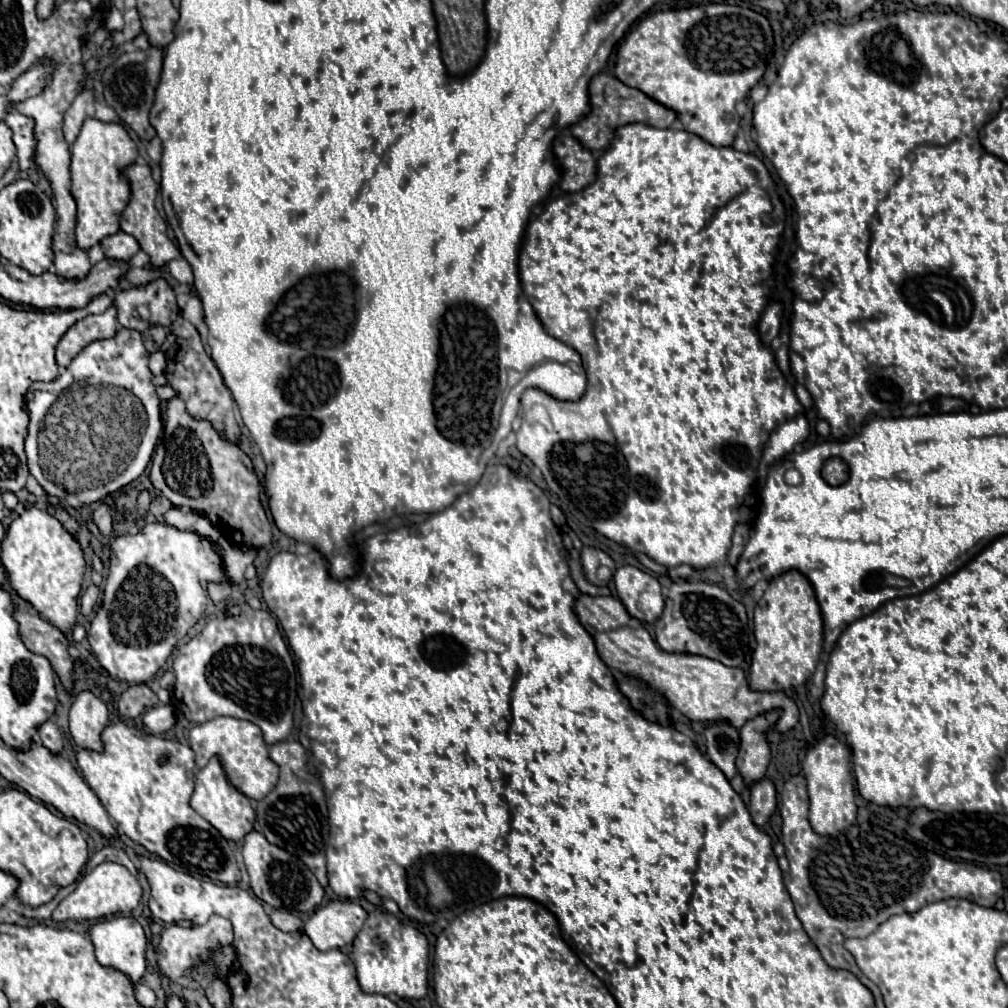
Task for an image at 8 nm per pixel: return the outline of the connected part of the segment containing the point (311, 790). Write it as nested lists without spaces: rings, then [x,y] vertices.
[[[279,742],[269,746],[269,758],[281,768],[277,786],[257,802],[257,830],[273,844],[289,854],[297,856],[327,888],[327,870],[325,870],[325,852],[327,852],[327,806],[321,784],[305,768],[305,748],[299,742]]]

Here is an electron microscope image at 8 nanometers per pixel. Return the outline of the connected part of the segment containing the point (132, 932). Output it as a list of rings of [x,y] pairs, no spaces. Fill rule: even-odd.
[[[115,918],[95,924],[91,930],[91,942],[101,964],[125,972],[133,982],[141,980],[147,966],[147,938],[135,918]]]

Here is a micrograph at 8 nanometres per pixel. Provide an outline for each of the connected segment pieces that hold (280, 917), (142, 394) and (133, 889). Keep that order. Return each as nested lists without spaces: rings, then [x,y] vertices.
[[[273,910],[273,912],[269,914],[269,918],[271,918],[273,926],[279,928],[279,930],[283,930],[283,932],[303,930],[303,922],[301,922],[297,916],[293,916],[293,914],[285,912],[285,910]]]
[[[121,328],[113,338],[95,340],[85,346],[57,380],[33,382],[29,386],[29,426],[25,436],[29,474],[49,496],[57,496],[65,508],[83,508],[101,502],[137,480],[147,468],[163,428],[159,414],[161,400],[155,394],[147,360],[149,352],[141,342],[141,334]]]
[[[103,862],[83,876],[77,888],[59,902],[51,918],[55,922],[65,922],[65,920],[87,922],[87,920],[99,920],[111,916],[129,916],[131,910],[137,908],[139,900],[141,900],[141,886],[137,878],[131,876],[125,866],[119,866],[115,862]]]

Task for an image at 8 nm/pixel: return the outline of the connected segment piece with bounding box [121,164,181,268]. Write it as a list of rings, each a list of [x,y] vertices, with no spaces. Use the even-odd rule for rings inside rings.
[[[129,164],[127,168],[123,168],[123,174],[125,174],[125,178],[129,180],[129,186],[131,186],[131,198],[129,198],[127,208],[121,214],[121,230],[131,234],[141,244],[141,250],[151,256],[151,264],[155,268],[161,268],[163,264],[167,264],[173,258],[179,258],[181,254],[173,246],[173,242],[167,238],[167,224],[155,208],[157,184],[153,182],[151,170],[149,170],[147,164]]]

